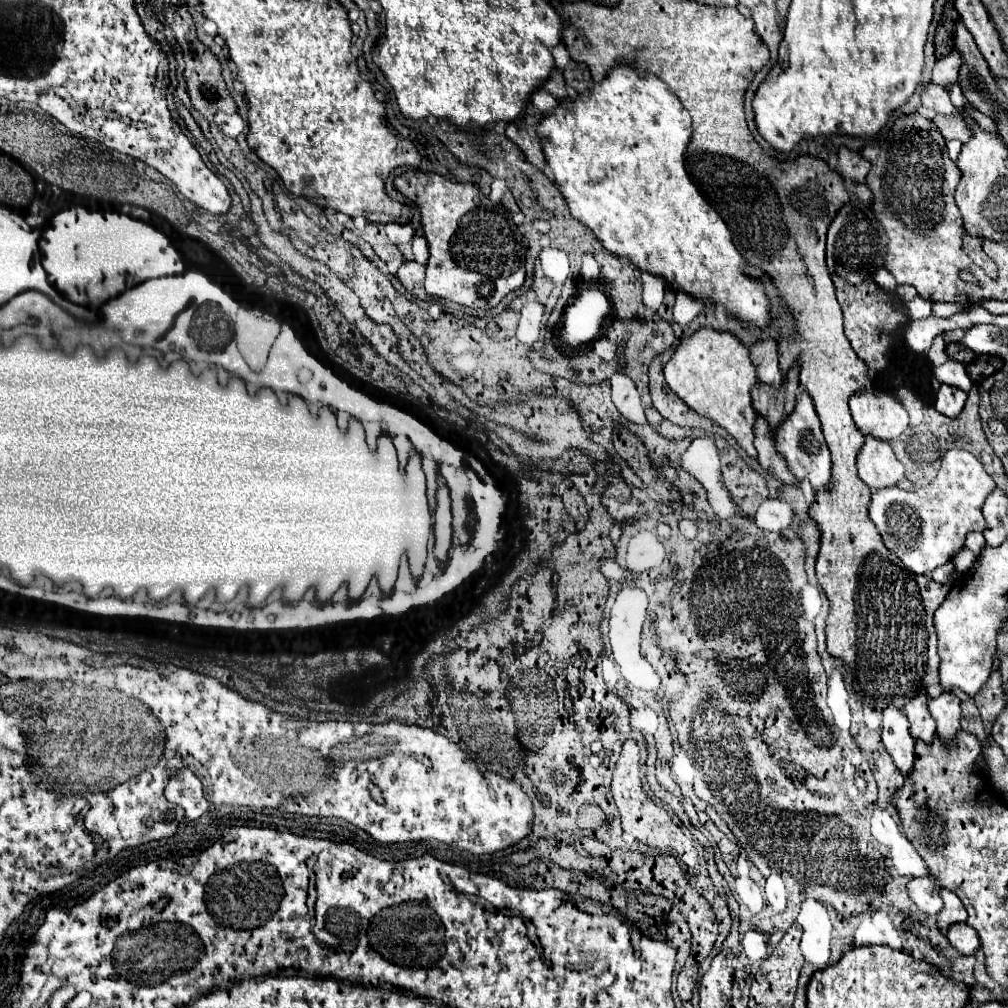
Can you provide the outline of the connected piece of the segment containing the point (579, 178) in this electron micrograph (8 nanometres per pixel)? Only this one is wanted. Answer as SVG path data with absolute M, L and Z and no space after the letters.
M625 65L615 67L605 77L605 81L601 85L595 85L591 89L591 93L587 93L583 97L577 97L573 101L571 99L561 101L553 109L553 113L547 115L537 125L537 133L539 133L541 143L543 143L545 159L547 159L549 167L551 167L551 171L555 175L555 183L557 183L559 191L561 191L561 195L565 197L571 215L577 221L581 221L583 225L587 225L609 253L613 253L615 257L627 257L631 261L631 265L635 265L643 273L651 273L651 275L663 277L665 283L667 283L667 287L673 289L673 291L683 291L683 293L687 293L689 297L697 299L703 305L723 307L729 315L733 315L737 321L741 321L743 327L753 327L757 331L763 331L763 329L767 329L773 323L773 317L771 317L771 311L769 311L769 297L765 293L763 281L745 273L745 261L743 261L743 255L737 251L737 247L733 243L731 231L727 229L727 225L719 217L719 213L701 197L701 193L691 183L691 179L689 179L689 175L685 171L683 151L685 151L685 147L689 143L689 137L691 137L691 117L689 117L687 109L681 105L681 101L677 99L677 95L673 95L663 81L659 81L655 75L651 75L651 73L643 71L643 69L627 69Z

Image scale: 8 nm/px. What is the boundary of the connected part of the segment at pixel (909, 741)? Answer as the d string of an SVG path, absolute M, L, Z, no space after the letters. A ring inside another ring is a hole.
M889 705L883 711L883 743L887 753L891 755L895 767L903 777L911 773L911 765L915 761L913 757L913 737L909 735L909 721L903 711L897 711L893 705Z

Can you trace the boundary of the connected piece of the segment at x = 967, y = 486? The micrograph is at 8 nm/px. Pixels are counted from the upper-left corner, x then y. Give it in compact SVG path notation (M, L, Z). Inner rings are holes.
M951 449L945 453L943 465L931 485L913 493L899 487L875 491L871 495L869 517L887 549L899 557L905 569L917 575L929 575L935 567L941 567L953 559L953 555L963 547L969 531L985 529L981 505L993 489L993 479L985 473L975 455L963 449Z

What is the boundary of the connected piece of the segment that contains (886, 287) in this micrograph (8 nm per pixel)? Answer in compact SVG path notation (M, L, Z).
M881 267L881 269L877 269L877 273L875 273L875 283L883 289L883 291L895 291L895 287L897 287L897 283L895 283L895 279L893 279L893 275L885 269L885 267Z

